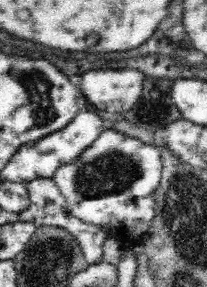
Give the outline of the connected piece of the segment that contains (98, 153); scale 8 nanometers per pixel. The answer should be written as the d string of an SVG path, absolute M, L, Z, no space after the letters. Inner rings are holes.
M106 127L76 159L62 164L51 177L60 188L72 215L106 229L145 235L155 216L154 193L158 189L163 161L158 146Z

